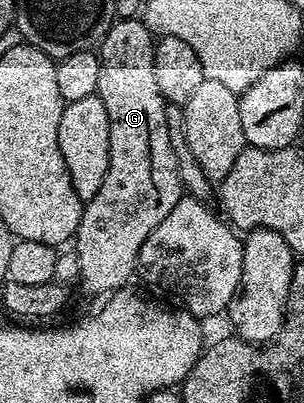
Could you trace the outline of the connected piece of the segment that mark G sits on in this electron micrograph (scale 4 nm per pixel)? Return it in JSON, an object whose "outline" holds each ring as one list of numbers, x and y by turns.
{"outline":[[117,19,105,30,99,41,99,87,96,96,103,99,107,107,107,119,111,127,111,151,107,163,107,176,99,186,99,191,90,201,84,202,81,222,75,238,75,252,79,259,79,286,89,297,100,293,112,294,120,290,137,273,137,260,147,235,171,215,171,207,179,203,183,196,181,180,177,174,175,155,171,151,171,135,167,131,165,96,159,91,159,82,155,80,154,34,141,19]]}

